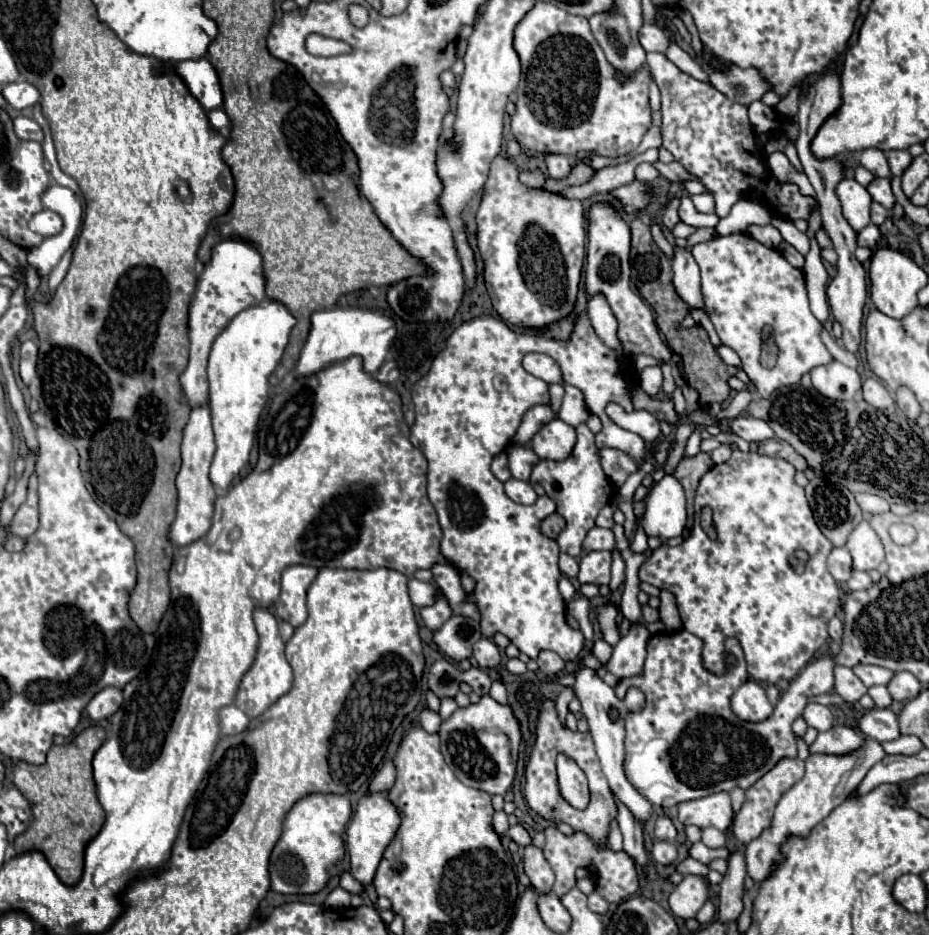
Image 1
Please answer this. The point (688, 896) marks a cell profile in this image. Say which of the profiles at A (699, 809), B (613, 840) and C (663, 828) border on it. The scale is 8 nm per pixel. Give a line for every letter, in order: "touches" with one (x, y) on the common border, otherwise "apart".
A: apart
B: apart
C: apart

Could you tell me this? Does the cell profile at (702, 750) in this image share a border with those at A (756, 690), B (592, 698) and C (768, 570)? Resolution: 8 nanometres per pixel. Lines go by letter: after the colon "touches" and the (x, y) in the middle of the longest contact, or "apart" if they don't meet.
A: touches (741, 718)
B: touches (624, 769)
C: touches (742, 650)

